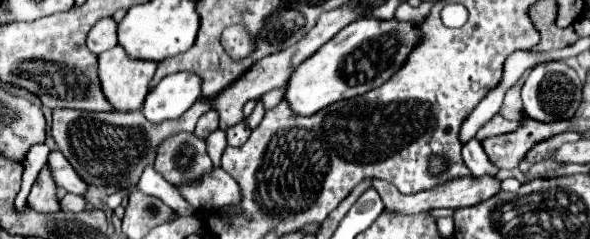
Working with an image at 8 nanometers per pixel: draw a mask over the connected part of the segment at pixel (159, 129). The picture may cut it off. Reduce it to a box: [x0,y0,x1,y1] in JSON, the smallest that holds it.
[51,99,211,187]

